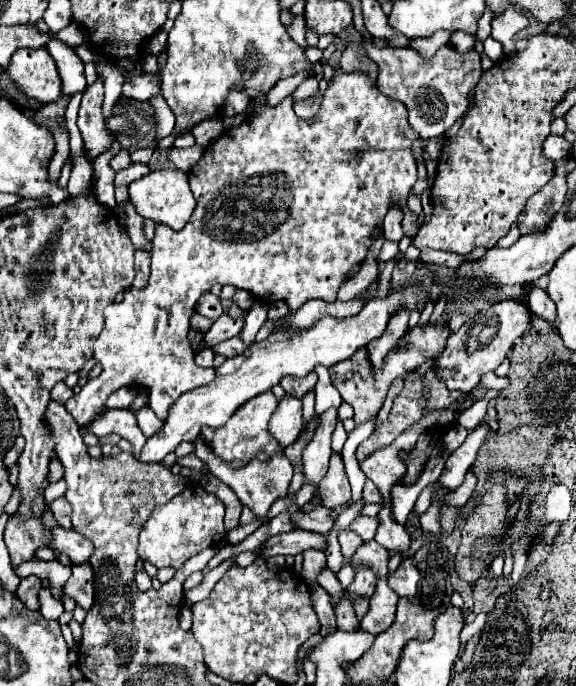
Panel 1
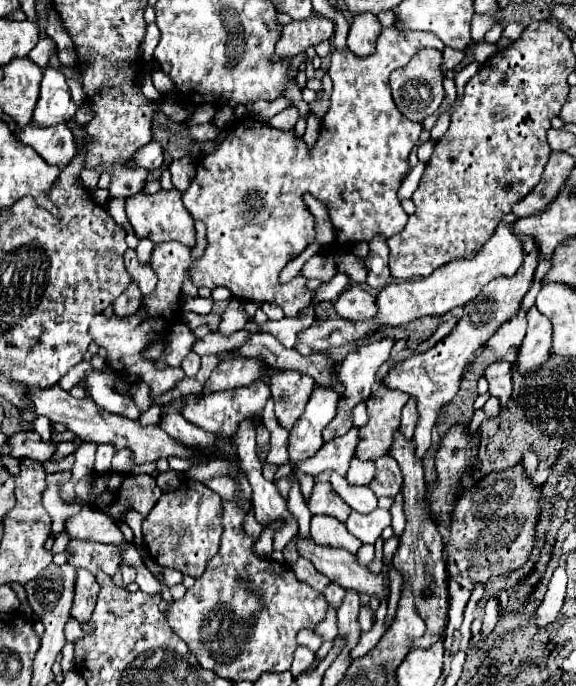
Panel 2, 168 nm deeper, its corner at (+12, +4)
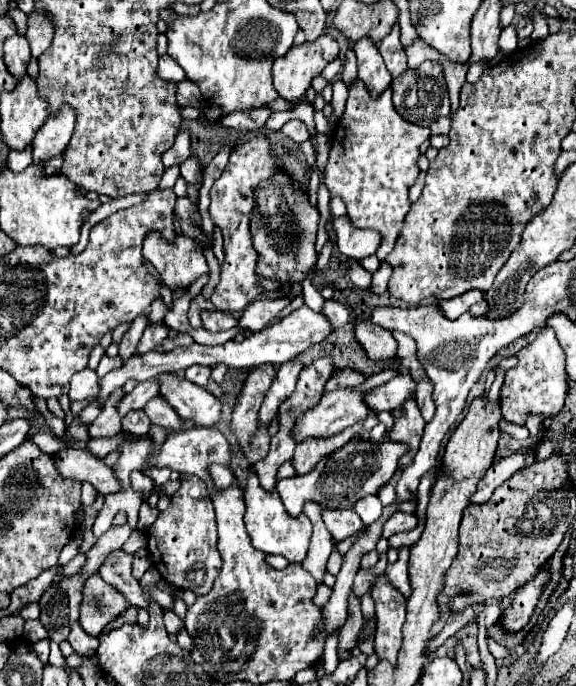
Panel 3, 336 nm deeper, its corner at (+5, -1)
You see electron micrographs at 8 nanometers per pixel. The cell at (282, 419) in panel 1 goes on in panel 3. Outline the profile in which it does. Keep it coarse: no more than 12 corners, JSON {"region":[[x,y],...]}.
{"region":[[163,397],[151,399],[143,411],[153,425],[181,427],[179,415]]}

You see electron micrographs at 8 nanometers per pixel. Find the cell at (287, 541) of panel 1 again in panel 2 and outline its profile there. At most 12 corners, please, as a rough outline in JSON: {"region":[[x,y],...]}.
{"region":[[296,534],[302,558],[340,586],[386,596],[382,574],[354,554]]}

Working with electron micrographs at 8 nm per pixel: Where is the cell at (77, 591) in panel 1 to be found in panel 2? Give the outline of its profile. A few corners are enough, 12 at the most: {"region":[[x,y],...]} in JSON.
{"region":[[78,570],[72,616],[90,618],[98,586],[94,574]]}

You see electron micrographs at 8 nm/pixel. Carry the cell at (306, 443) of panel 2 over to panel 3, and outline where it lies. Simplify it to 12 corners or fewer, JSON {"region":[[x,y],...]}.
{"region":[[355,369],[337,371],[325,391],[355,387],[367,377]]}

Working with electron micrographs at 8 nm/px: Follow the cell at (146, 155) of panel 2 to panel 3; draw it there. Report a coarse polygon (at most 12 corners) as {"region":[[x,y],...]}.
{"region":[[181,131],[163,155],[165,167],[181,165],[191,155],[189,131]]}

